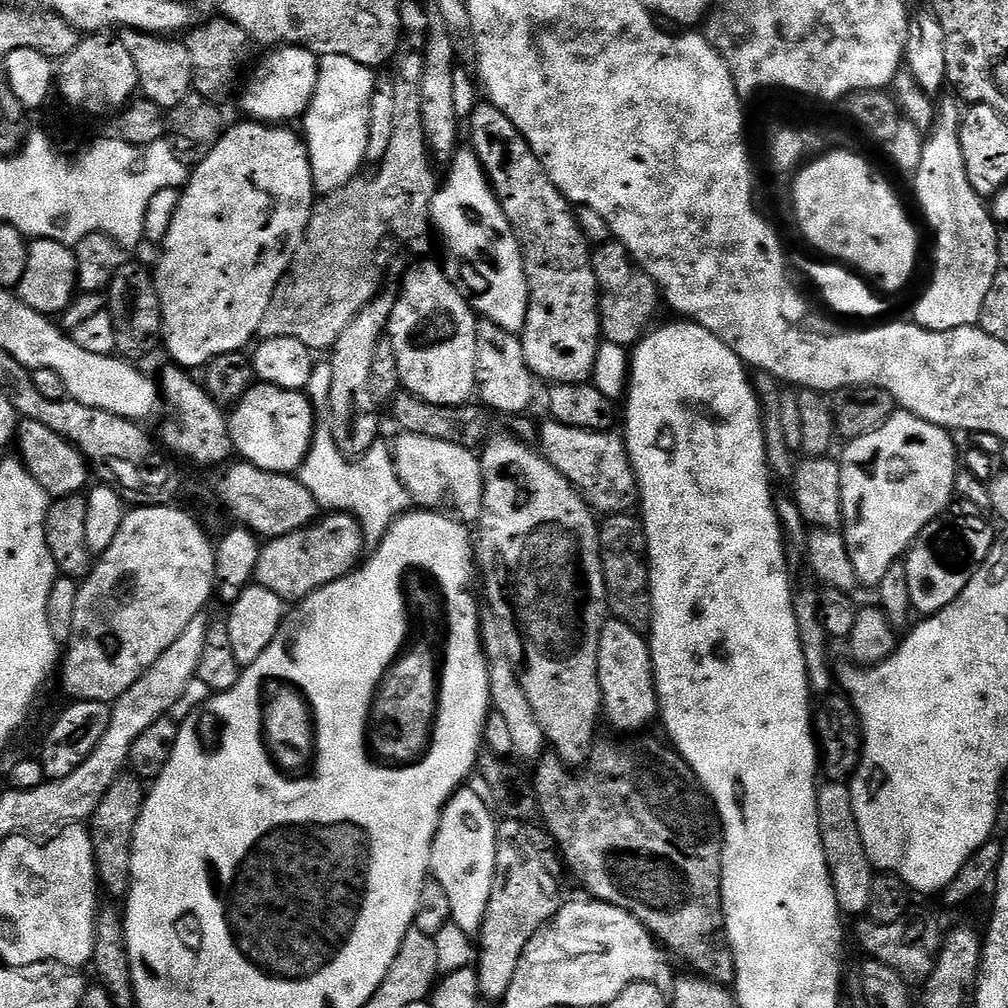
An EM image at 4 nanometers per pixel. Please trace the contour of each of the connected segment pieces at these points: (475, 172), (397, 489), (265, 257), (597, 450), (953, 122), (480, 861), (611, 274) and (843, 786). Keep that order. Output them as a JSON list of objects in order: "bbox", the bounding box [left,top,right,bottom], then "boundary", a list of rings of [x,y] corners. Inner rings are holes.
[{"bbox":[430,151,528,334],"boundary":[[[457,151],[446,170],[448,173],[445,176],[443,173],[432,199],[430,221],[435,235],[437,232],[441,242],[444,243],[442,267],[452,280],[452,285],[468,299],[468,304],[477,317],[492,321],[507,332],[518,334],[524,329],[528,313],[528,279],[524,269],[524,255],[516,231],[512,229],[511,222],[496,200],[496,192],[475,152]]]},{"bbox":[298,422,412,546],"boundary":[[[322,422],[312,436],[311,450],[298,473],[304,486],[314,495],[316,503],[328,512],[351,512],[363,528],[365,543],[375,546],[384,539],[390,525],[404,515],[412,504],[411,496],[397,476],[392,451],[384,441],[378,440],[367,454],[348,459],[334,442],[333,428]]]},{"bbox":[154,118,318,370],"boundary":[[[251,118],[244,120],[245,124],[236,124],[227,129],[220,141],[206,154],[203,161],[191,169],[188,183],[180,193],[178,210],[174,210],[174,218],[170,218],[170,230],[162,241],[159,249],[160,261],[154,264],[156,289],[160,299],[162,314],[162,348],[168,351],[173,365],[185,370],[200,370],[216,356],[231,352],[244,352],[257,339],[262,318],[266,318],[266,309],[270,307],[270,298],[274,298],[276,283],[288,272],[288,267],[294,262],[298,250],[302,246],[302,238],[306,234],[306,226],[312,217],[314,201],[318,193],[312,184],[312,167],[308,157],[307,143],[299,131],[291,132],[288,126],[277,126],[275,123],[259,123]]]},{"bbox":[538,418,638,514],"boundary":[[[548,418],[545,419],[545,424],[541,423],[538,428],[538,448],[542,453],[545,460],[549,460],[555,468],[557,468],[567,480],[572,483],[572,487],[583,496],[584,501],[587,502],[589,508],[595,510],[600,514],[628,514],[637,507],[638,504],[638,489],[636,487],[636,471],[632,468],[632,463],[628,457],[628,449],[625,448],[623,439],[619,435],[615,436],[615,431],[609,430],[606,432],[591,432],[590,430],[578,430],[574,426],[566,426],[565,424],[559,424],[557,420]]]},{"bbox":[911,99,1000,332],"boundary":[[[955,99],[952,100],[939,105],[936,122],[926,136],[921,165],[914,173],[916,196],[920,199],[920,208],[924,211],[933,234],[936,235],[936,265],[932,268],[932,281],[929,282],[928,289],[921,294],[911,319],[919,328],[925,328],[931,332],[966,328],[979,321],[982,306],[986,302],[986,294],[990,294],[996,277],[1000,257],[997,221],[992,219],[989,205],[974,190],[974,186],[970,186],[970,178],[966,178],[966,166],[960,149],[962,108]]]},{"bbox":[431,786,497,937],"boundary":[[[461,786],[440,811],[438,830],[432,843],[431,875],[450,897],[452,923],[462,926],[462,930],[471,937],[479,933],[486,918],[490,890],[494,886],[497,823],[493,809],[488,808],[474,790]]]},{"bbox":[592,242,662,346],"boundary":[[[619,242],[599,245],[592,252],[592,269],[600,289],[600,331],[609,344],[632,346],[653,327],[652,319],[662,308],[662,293]]]},{"bbox":[816,782,874,917],"boundary":[[[844,782],[821,783],[816,793],[816,801],[822,850],[826,854],[826,866],[830,870],[840,911],[845,917],[863,917],[868,911],[874,869],[866,854],[866,846],[862,846],[862,834],[858,834],[858,818],[854,818],[851,787]]]}]

